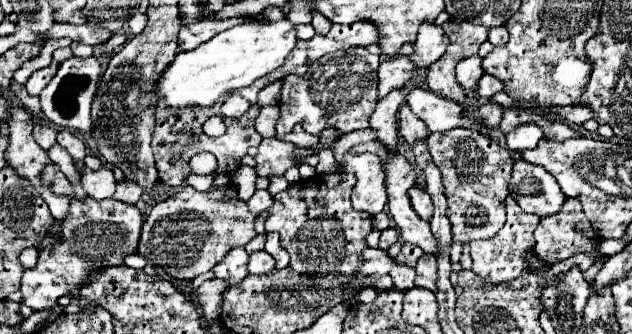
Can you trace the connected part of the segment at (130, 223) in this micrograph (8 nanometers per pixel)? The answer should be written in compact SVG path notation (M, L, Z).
M71 198L69 216L59 226L59 238L51 246L39 250L39 262L35 268L23 272L23 302L35 312L51 310L63 294L77 290L95 268L123 264L123 258L133 254L137 248L141 226L143 216L137 206L117 202L113 198L99 202L91 198L77 202Z

